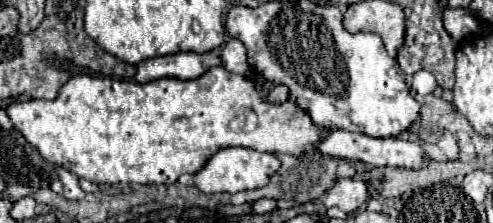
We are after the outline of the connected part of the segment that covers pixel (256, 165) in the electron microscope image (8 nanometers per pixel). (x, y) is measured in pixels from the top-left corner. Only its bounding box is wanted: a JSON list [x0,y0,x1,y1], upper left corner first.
[193,146,279,194]

